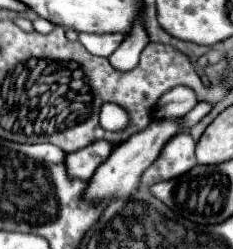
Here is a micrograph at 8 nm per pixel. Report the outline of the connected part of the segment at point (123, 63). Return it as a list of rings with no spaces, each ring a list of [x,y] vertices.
[[[137,17],[137,25],[133,25],[133,33],[127,33],[125,41],[113,51],[113,55],[109,57],[109,63],[119,69],[119,71],[129,71],[137,65],[139,55],[143,51],[143,47],[149,43],[147,31],[143,27],[141,17]]]

